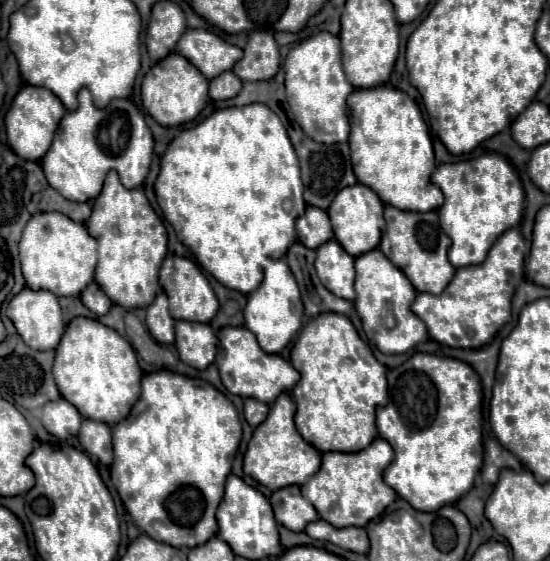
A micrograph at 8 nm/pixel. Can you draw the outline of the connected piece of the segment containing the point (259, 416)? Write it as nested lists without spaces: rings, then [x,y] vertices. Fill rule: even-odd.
[[[248,398],[248,400],[244,402],[244,418],[246,418],[246,422],[248,422],[252,428],[256,428],[262,420],[266,420],[268,410],[270,410],[270,408],[268,408],[266,404],[262,404],[262,402],[254,400],[254,398]]]

